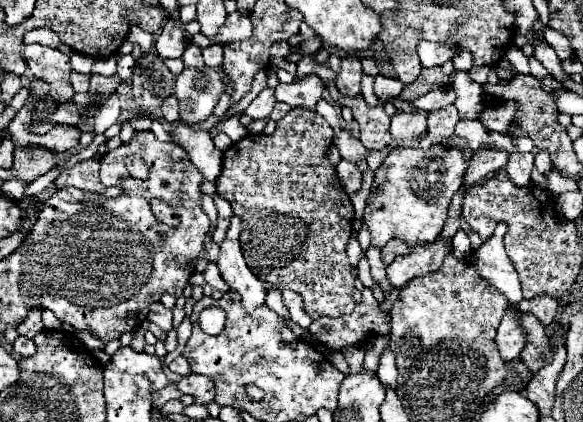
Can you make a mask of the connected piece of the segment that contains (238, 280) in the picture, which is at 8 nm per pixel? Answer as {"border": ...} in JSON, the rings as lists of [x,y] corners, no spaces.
{"border":[[[233,215],[227,231],[227,239],[221,243],[221,255],[217,267],[225,283],[241,295],[243,309],[251,313],[255,311],[255,307],[261,307],[265,303],[267,289],[265,283],[259,277],[255,277],[245,263],[239,247],[239,233],[241,233],[241,219]]]}

